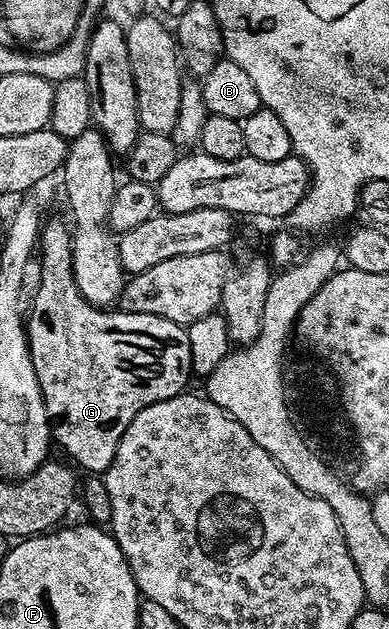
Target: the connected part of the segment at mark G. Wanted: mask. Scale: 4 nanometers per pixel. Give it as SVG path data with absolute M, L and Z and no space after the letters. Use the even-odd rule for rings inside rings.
M48 218L42 224L42 230L39 232L38 237L37 247L39 252L37 263L39 259L39 284L35 287L35 296L31 299L31 307L29 303L29 314L25 319L28 349L31 353L33 368L36 370L37 381L40 382L45 409L50 419L51 433L57 447L59 443L60 449L68 455L66 458L76 468L82 469L84 467L87 471L105 473L117 453L117 445L121 441L125 429L129 429L129 421L133 421L133 417L137 417L137 413L141 413L141 409L153 405L157 401L165 401L174 395L184 394L186 387L183 386L186 385L187 375L189 376L189 372L191 371L189 337L187 336L187 328L184 324L165 321L165 317L153 317L153 313L129 313L128 311L120 311L118 309L100 309L93 306L92 303L87 303L85 297L81 297L81 293L77 289L77 281L73 277L73 257L71 256L72 228L69 226L66 218L63 218L64 220L50 219Z

